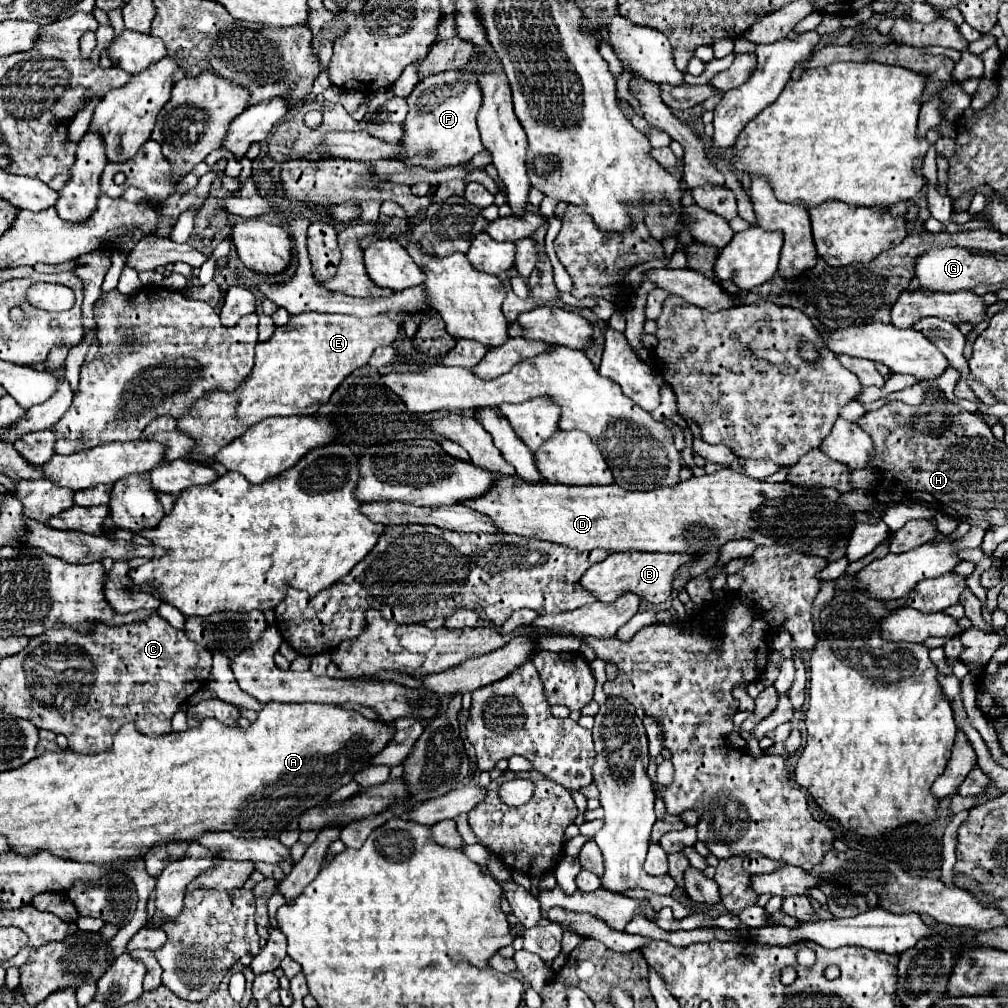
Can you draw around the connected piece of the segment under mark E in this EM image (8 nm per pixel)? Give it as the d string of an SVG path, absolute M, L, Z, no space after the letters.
M305 312L299 314L299 328L297 326L277 326L275 334L267 342L259 342L255 348L255 366L253 372L249 374L243 384L235 392L209 392L203 398L197 400L183 416L183 420L177 422L177 428L191 434L195 438L197 446L195 450L187 456L191 460L207 460L207 456L215 456L223 446L233 442L237 436L245 434L251 426L257 422L269 418L269 416L311 416L317 412L317 406L325 404L333 390L357 368L365 366L377 346L391 346L403 322L407 318L417 318L413 314L399 314L395 318L387 314L371 316L371 318L357 318L349 314L317 314L317 312Z

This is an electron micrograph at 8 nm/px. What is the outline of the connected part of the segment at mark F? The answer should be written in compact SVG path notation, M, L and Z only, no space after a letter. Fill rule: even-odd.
M477 52L471 58L471 64L467 64L467 68L427 76L413 88L407 98L409 114L405 120L403 136L403 146L407 150L407 166L419 164L429 170L437 170L443 166L467 162L475 154L485 150L477 128L477 114L483 104L483 92L477 76L483 76L485 72L495 72L499 66L499 60L489 60L483 52Z

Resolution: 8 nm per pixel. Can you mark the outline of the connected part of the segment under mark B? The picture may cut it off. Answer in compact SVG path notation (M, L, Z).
M615 552L607 560L593 564L583 576L581 586L591 592L601 602L613 602L623 592L637 592L651 604L663 604L671 596L671 582L681 564L691 562L691 556L683 554L665 554L665 552Z

